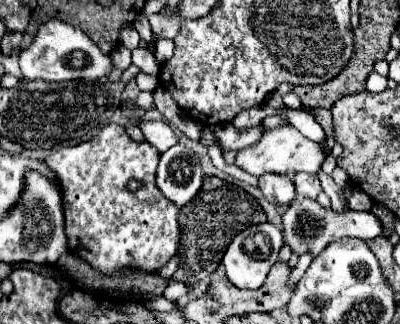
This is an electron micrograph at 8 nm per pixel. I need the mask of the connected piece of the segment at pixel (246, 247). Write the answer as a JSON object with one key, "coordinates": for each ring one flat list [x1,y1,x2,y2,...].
{"coordinates":[[265,222,265,224,249,226,243,232,239,232,223,256,223,266,227,270,229,282,237,288,247,288,247,290,259,288,263,284,265,276,269,274,271,266,275,264,281,246,283,246,283,234,273,224]]}

